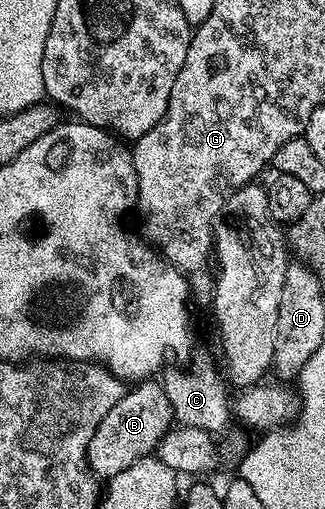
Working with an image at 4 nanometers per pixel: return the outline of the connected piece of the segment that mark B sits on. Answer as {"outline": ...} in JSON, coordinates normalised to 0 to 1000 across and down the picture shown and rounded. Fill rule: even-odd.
{"outline":[[[480,747],[409,756],[382,772],[375,786],[363,786],[363,794],[351,794],[351,802],[314,817],[314,833],[302,833],[277,864],[271,917],[308,943],[363,935],[363,927],[388,927],[388,919],[400,919],[400,912],[425,902],[458,898],[532,837],[529,796],[502,756]]]}

